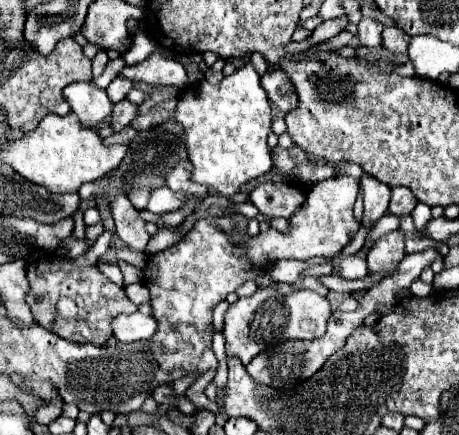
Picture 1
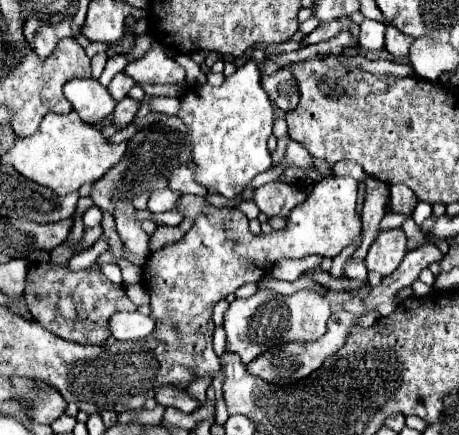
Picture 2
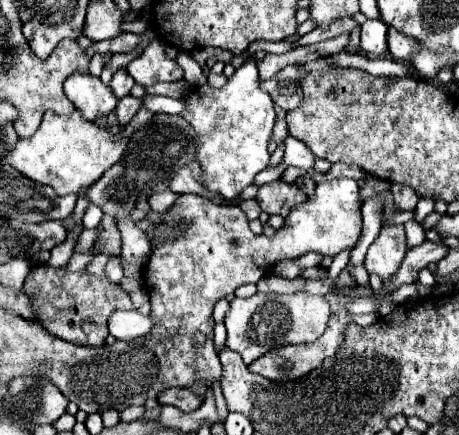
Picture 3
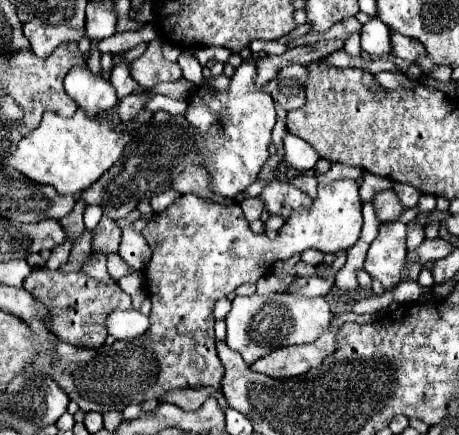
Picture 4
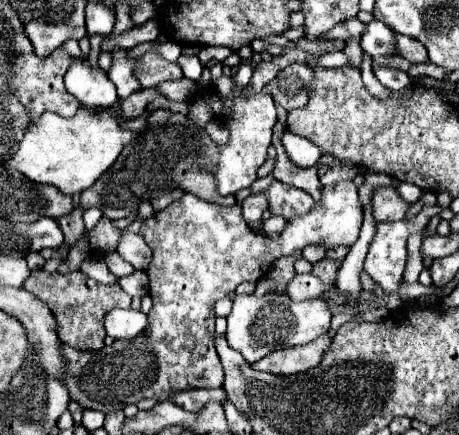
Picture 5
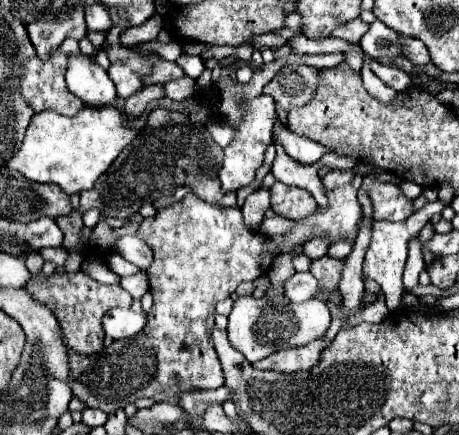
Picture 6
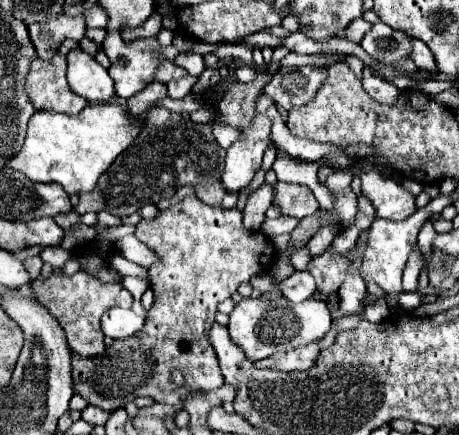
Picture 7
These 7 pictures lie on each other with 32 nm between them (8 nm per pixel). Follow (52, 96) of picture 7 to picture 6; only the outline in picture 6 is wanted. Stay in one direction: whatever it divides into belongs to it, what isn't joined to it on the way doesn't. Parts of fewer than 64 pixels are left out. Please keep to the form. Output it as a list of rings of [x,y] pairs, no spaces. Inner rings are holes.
[[[56,50],[48,60],[40,60],[38,56],[32,56],[26,60],[26,64],[16,80],[18,80],[24,102],[34,110],[34,114],[40,114],[44,110],[54,110],[62,116],[74,116],[84,106],[82,100],[72,96],[66,88],[66,82],[64,82],[66,68],[68,68],[68,56],[62,50]]]

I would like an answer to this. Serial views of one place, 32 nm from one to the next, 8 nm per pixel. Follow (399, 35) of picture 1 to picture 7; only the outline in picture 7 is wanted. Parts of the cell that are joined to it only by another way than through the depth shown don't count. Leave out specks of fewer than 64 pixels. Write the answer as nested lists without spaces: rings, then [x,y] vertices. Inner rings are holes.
[[[412,40],[412,50],[410,50],[410,60],[424,70],[436,70],[436,62],[432,60],[432,52],[422,40]]]

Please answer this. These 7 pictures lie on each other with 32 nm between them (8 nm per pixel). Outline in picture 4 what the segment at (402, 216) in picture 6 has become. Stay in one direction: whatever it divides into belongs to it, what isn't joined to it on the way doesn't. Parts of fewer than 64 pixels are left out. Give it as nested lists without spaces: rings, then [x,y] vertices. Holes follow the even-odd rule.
[[[392,190],[378,192],[374,196],[374,200],[376,200],[376,208],[380,208],[378,216],[382,222],[394,222],[392,216],[400,216],[400,212],[404,212],[404,208],[400,206],[400,202],[396,200],[396,194]]]

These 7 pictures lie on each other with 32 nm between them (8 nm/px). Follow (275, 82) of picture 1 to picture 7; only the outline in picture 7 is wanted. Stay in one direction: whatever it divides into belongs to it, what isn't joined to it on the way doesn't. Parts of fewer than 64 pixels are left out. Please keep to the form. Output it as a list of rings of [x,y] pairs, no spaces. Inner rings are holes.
[[[282,66],[274,78],[266,84],[264,94],[272,96],[276,104],[280,104],[284,110],[292,110],[294,106],[308,104],[322,80],[326,76],[326,68],[316,66]]]

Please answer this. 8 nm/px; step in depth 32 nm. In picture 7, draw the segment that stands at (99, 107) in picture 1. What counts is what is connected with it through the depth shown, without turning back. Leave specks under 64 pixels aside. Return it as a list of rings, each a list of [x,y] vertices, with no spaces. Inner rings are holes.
[[[80,48],[68,54],[66,78],[70,90],[82,96],[88,104],[106,104],[116,94],[108,70],[102,68],[92,56],[82,52]]]

